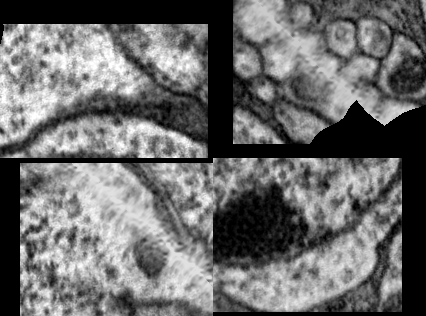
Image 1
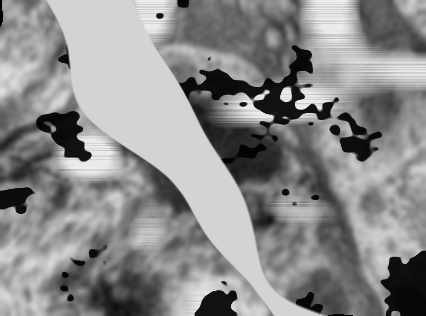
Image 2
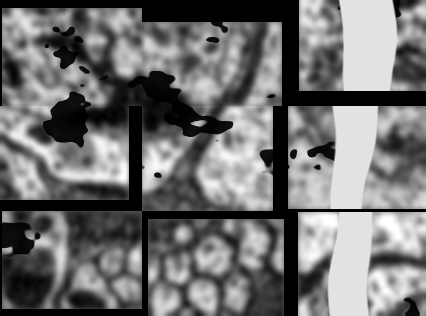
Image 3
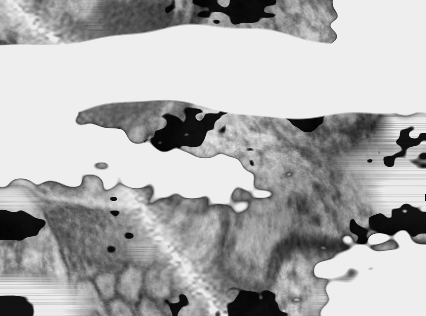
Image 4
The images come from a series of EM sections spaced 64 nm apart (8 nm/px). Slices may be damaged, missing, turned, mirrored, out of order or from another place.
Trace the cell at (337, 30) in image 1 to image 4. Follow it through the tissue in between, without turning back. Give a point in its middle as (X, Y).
(129, 287)

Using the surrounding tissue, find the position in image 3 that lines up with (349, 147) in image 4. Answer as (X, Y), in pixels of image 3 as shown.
(425, 166)

